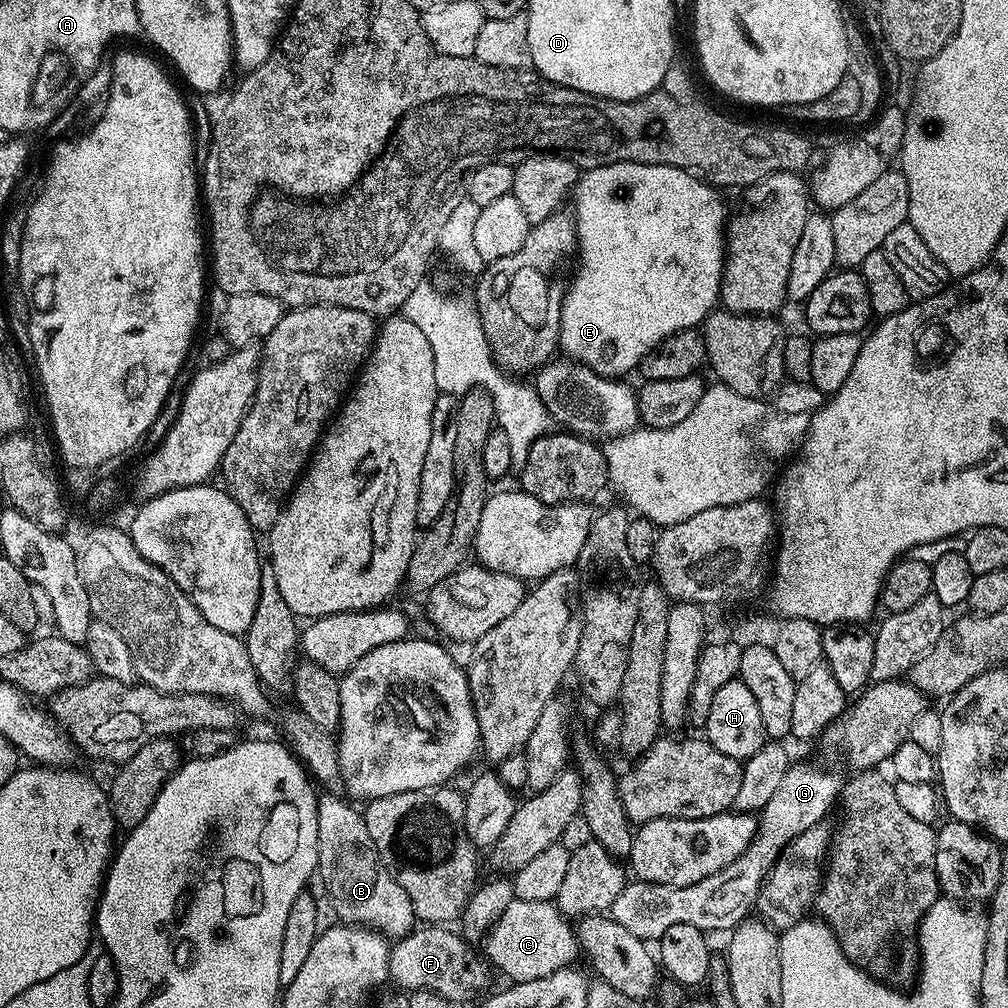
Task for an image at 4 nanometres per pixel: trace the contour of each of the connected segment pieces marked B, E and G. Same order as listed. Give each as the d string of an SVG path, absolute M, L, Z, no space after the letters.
M325 792L317 797L317 873L325 886L325 895L333 902L340 922L375 929L388 938L407 936L418 924L410 896L381 861L363 813L342 799L337 793Z
M627 160L617 164L607 164L597 168L587 169L581 175L574 191L570 196L570 204L576 207L576 239L578 241L578 263L574 275L567 281L562 314L560 315L559 351L569 360L585 364L603 376L613 378L627 377L627 372L639 369L642 358L675 332L687 332L703 325L704 320L720 304L720 287L724 277L724 253L726 251L726 225L730 219L730 208L724 205L724 200L713 185L701 180L687 168L662 166L661 164L635 164Z
M793 763L786 770L786 778L782 778L782 783L778 785L778 791L766 802L766 806L758 813L758 823L756 833L746 846L746 850L734 862L730 862L718 874L710 874L710 878L702 878L702 882L694 882L694 886L662 886L654 882L633 879L625 883L622 894L614 898L610 915L618 922L618 926L626 926L630 934L634 934L639 940L645 942L656 942L670 926L698 926L706 934L712 932L724 932L738 927L742 921L749 919L753 911L756 896L760 893L760 886L768 877L768 871L776 865L776 859L782 854L782 850L791 840L798 838L810 826L821 823L825 819L824 815L832 808L832 803L837 803L841 797L842 789L846 783L845 777L839 776L836 772L831 772L828 768L819 768L816 764L796 764Z

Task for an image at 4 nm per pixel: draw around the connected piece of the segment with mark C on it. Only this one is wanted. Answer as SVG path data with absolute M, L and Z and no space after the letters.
M515 898L506 910L502 910L498 922L484 937L482 947L487 963L497 964L512 982L546 978L546 974L554 974L554 970L569 967L575 961L572 959L582 952L573 925L561 915L555 903L526 902Z

